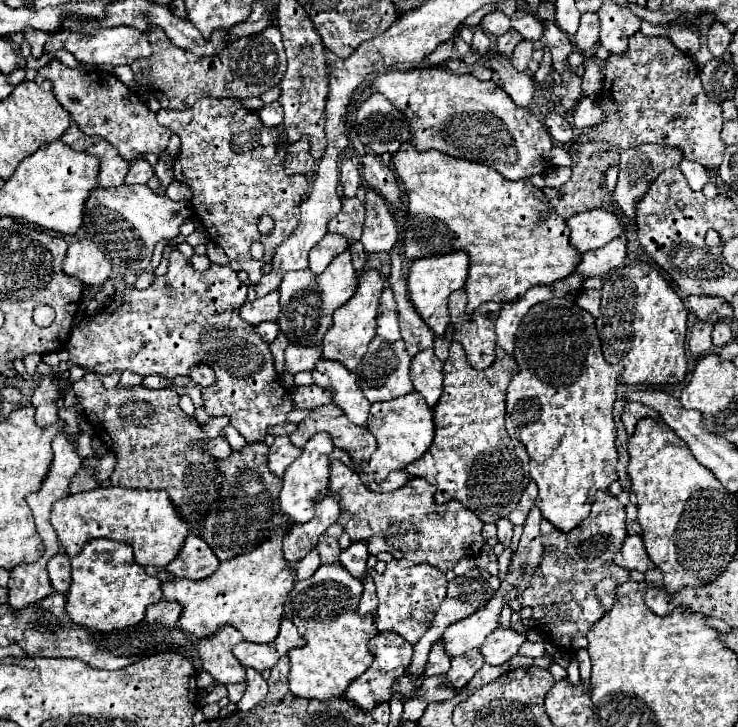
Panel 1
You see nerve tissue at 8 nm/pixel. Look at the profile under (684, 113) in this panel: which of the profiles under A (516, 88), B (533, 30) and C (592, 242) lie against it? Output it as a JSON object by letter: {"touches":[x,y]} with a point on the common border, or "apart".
{"A":"apart","B":"apart","C":{"touches":[582,212]}}

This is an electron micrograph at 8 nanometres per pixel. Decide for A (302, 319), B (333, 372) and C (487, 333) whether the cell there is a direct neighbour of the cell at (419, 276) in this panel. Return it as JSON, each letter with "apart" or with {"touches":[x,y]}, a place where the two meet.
{"A":"apart","B":"apart","C":{"touches":[449,313]}}

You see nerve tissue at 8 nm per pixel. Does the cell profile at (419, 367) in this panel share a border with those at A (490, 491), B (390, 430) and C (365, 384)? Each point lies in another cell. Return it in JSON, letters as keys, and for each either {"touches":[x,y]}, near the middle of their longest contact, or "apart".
{"A":{"touches":[442,385]},"B":{"touches":[422,398]},"C":{"touches":[409,374]}}

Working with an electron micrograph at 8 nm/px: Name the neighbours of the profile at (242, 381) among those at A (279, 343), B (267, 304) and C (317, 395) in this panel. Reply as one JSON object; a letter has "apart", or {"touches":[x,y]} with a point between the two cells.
{"A":{"touches":[273,360]},"B":{"touches":[241,317]},"C":{"touches":[291,400]}}

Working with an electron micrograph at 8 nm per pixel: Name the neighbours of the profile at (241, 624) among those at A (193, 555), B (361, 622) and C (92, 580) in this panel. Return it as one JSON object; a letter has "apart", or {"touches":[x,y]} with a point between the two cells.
{"A":{"touches":[199,579]},"B":{"touches":[286,598]},"C":{"touches":[161,591]}}

